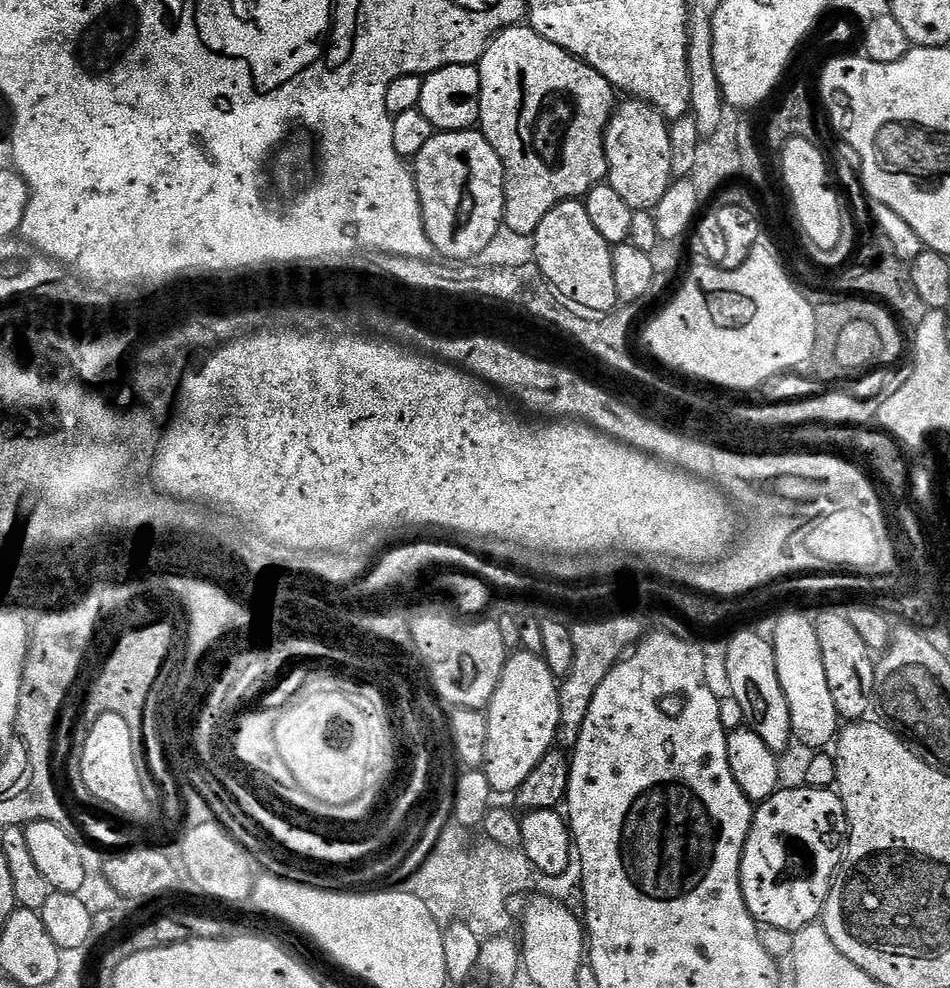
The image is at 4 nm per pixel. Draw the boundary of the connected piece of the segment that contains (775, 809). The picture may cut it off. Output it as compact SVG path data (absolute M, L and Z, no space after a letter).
M799 787L777 789L771 798L759 803L740 863L740 889L747 909L759 925L766 924L787 934L815 923L823 915L825 900L843 863L846 844L847 821L839 793L827 788Z

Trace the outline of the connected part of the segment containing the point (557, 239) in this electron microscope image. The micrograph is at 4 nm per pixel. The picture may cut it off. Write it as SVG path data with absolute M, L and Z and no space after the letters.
M583 199L567 200L554 206L554 210L550 210L550 214L538 222L535 240L534 263L542 270L545 281L557 293L560 291L559 295L569 305L588 314L608 314L617 307L612 269L613 245L608 244L606 238L598 234L594 222L590 222Z

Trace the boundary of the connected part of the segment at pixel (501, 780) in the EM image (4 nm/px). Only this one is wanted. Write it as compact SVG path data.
M513 651L502 670L494 698L486 709L486 752L482 771L490 778L493 793L514 794L557 743L560 685L543 655Z

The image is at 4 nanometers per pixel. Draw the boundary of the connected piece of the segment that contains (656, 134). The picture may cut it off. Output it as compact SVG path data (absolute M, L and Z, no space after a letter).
M628 98L613 111L612 121L604 132L604 149L606 150L606 162L608 174L606 183L618 190L619 196L630 206L633 212L652 212L663 196L674 183L671 176L671 134L669 121L665 120L656 109L645 104L643 100Z

